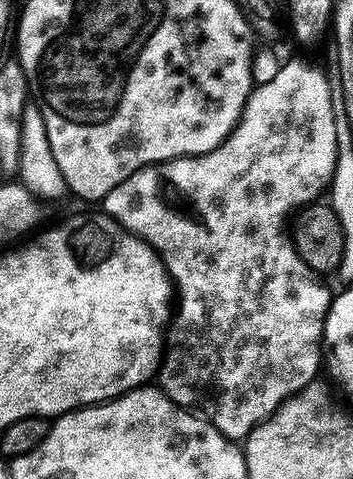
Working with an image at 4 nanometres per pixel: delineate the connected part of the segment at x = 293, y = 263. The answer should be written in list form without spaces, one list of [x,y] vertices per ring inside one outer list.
[[[286,58],[275,77],[271,77],[271,81],[254,86],[236,129],[218,147],[211,149],[211,153],[189,155],[186,159],[168,159],[166,163],[154,163],[151,167],[136,171],[127,181],[115,185],[115,189],[111,189],[111,193],[107,193],[103,200],[104,214],[121,224],[126,231],[138,235],[142,241],[152,245],[158,257],[165,262],[165,268],[169,270],[169,278],[175,288],[175,314],[167,327],[168,346],[164,348],[163,358],[159,364],[160,390],[179,406],[196,409],[230,441],[244,440],[245,436],[250,435],[264,419],[270,419],[288,399],[292,399],[304,390],[307,384],[314,382],[318,378],[317,370],[320,372],[323,367],[322,339],[325,334],[325,315],[329,312],[331,291],[321,284],[322,276],[312,271],[293,248],[293,240],[287,234],[287,220],[291,213],[320,200],[321,190],[324,192],[334,180],[337,165],[337,133],[334,114],[331,111],[330,80],[330,76],[325,76],[315,64],[308,63],[305,59]]]

